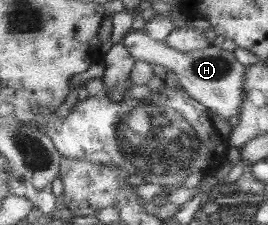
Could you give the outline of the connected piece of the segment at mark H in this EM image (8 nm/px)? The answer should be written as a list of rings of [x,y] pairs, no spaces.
[[[132,29],[129,35],[124,39],[124,46],[131,52],[136,61],[147,61],[151,65],[162,65],[167,69],[172,70],[178,77],[183,89],[193,98],[198,100],[199,103],[204,104],[209,110],[213,110],[215,115],[220,115],[221,119],[225,119],[229,123],[231,117],[243,113],[242,103],[244,102],[244,87],[246,83],[246,69],[247,66],[237,61],[237,57],[233,51],[227,51],[216,46],[209,46],[202,50],[195,50],[190,52],[179,51],[172,48],[166,40],[157,40],[149,37],[143,30]]]

